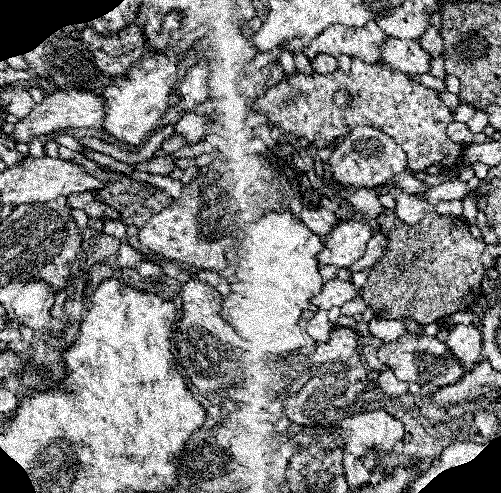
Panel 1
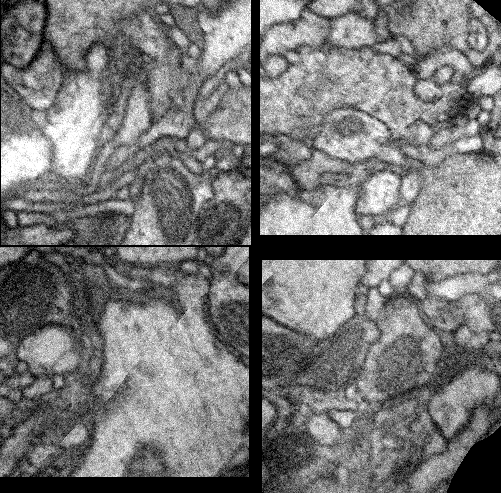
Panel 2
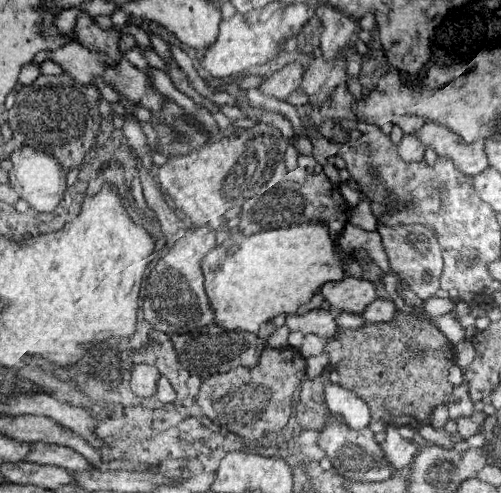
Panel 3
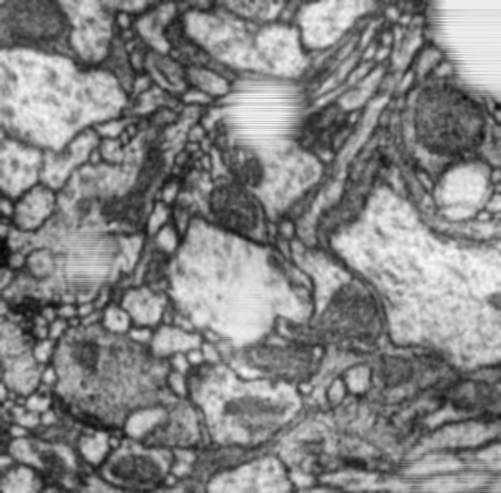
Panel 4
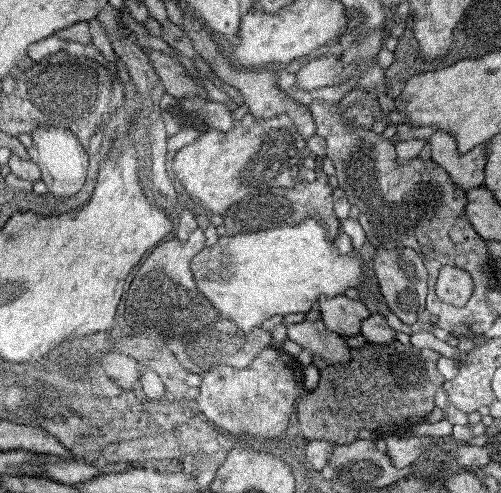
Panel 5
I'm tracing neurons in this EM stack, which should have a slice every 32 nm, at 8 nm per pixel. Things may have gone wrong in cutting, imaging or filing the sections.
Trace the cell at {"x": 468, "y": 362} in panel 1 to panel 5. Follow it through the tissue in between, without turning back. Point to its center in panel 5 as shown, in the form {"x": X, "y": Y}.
{"x": 406, "y": 452}

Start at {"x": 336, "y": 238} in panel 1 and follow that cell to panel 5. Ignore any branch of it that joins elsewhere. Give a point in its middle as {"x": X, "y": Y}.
{"x": 341, "y": 316}

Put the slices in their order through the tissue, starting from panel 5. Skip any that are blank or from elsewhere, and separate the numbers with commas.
5, 4, 3, 2, 1

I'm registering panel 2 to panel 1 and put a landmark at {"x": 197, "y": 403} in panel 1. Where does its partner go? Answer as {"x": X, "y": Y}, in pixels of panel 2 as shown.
{"x": 266, "y": 401}

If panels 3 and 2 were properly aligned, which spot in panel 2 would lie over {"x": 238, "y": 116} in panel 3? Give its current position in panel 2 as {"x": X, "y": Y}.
{"x": 128, "y": 179}

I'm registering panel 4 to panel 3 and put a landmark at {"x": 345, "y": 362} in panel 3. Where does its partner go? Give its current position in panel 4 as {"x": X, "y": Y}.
{"x": 149, "y": 377}

